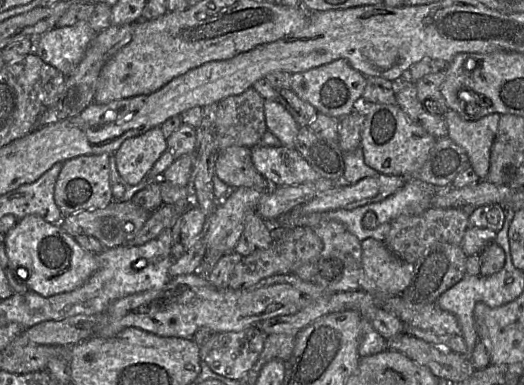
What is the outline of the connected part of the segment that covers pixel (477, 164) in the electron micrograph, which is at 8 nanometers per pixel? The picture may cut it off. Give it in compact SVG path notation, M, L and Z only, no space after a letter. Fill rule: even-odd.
M452 110L443 115L447 135L466 151L471 167L481 180L484 180L489 172L490 152L500 116L493 113L477 120L466 120Z

